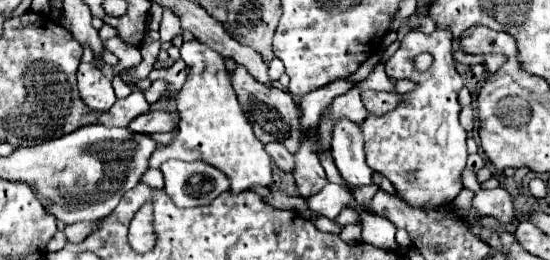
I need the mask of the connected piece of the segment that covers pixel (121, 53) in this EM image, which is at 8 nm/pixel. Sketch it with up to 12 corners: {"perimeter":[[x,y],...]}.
{"perimeter":[[117,36],[104,46],[119,59],[113,76],[142,61],[140,49]]}

